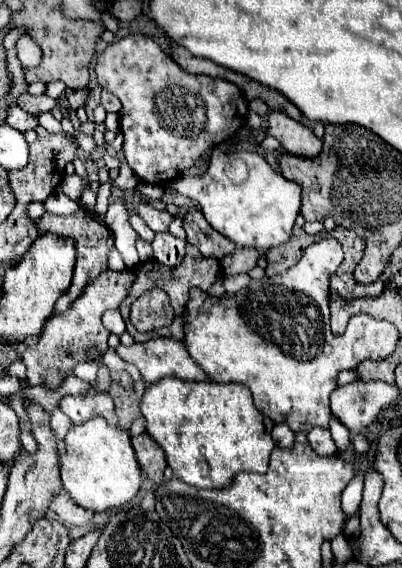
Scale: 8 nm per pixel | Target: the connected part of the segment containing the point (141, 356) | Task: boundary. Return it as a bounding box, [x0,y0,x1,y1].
[116,338,208,384]

